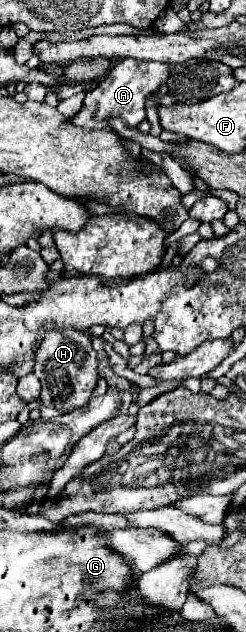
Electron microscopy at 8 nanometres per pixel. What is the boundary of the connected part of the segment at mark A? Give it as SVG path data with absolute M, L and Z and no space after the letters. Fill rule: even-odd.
M123 59L119 61L109 75L85 95L81 111L71 119L75 125L83 129L101 129L109 125L109 119L121 117L127 125L137 127L145 119L145 101L151 93L155 93L161 85L167 83L169 73L175 65L171 63L159 63L159 61L139 61L139 59Z

